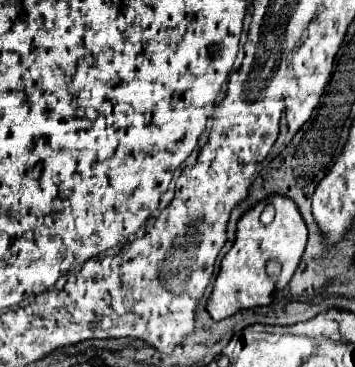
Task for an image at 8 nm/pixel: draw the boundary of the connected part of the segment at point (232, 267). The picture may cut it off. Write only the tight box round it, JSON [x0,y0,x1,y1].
[207,194,307,320]

